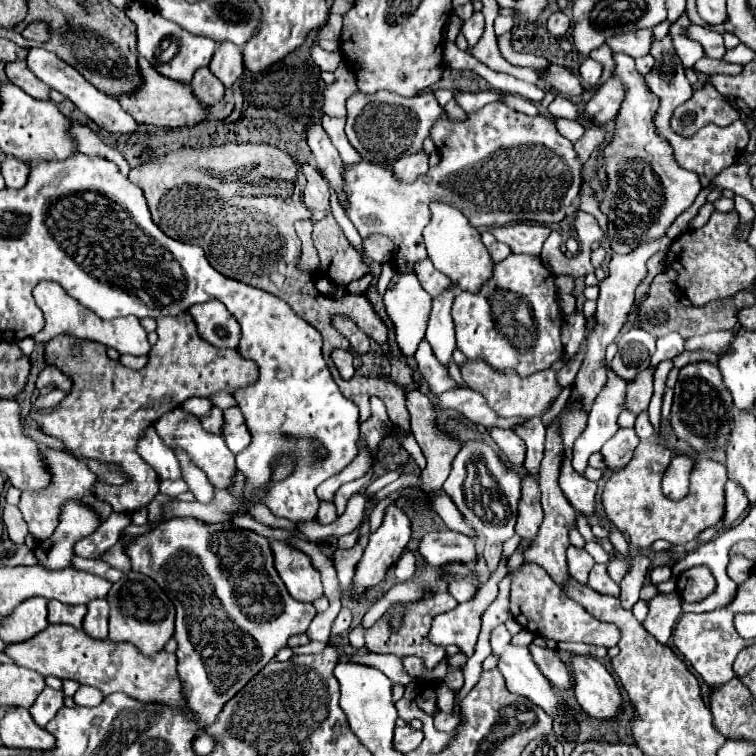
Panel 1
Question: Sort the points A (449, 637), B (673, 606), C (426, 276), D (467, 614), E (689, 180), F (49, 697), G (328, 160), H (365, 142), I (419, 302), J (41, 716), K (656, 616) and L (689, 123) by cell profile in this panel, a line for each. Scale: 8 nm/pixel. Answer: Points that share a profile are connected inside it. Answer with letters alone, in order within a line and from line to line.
A D
B K
C
E
F J
G
H
I
L

